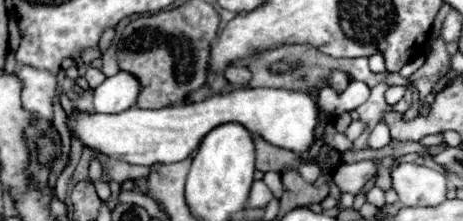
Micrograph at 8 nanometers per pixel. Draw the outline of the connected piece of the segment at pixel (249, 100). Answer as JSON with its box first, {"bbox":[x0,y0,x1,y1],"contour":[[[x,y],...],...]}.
{"bbox":[67,87,317,167],"contour":[[[247,87],[217,95],[209,93],[203,101],[171,105],[159,111],[139,107],[131,107],[117,115],[87,115],[75,111],[67,119],[69,131],[73,131],[83,145],[97,149],[111,159],[121,159],[133,165],[147,167],[155,163],[177,163],[187,159],[211,129],[225,123],[239,123],[251,133],[253,139],[261,137],[275,147],[301,155],[309,151],[315,139],[317,105],[315,99],[303,91]]]}

